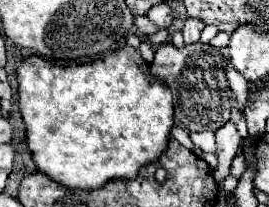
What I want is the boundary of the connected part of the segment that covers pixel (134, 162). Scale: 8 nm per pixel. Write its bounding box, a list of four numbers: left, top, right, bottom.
[17,45,173,189]

